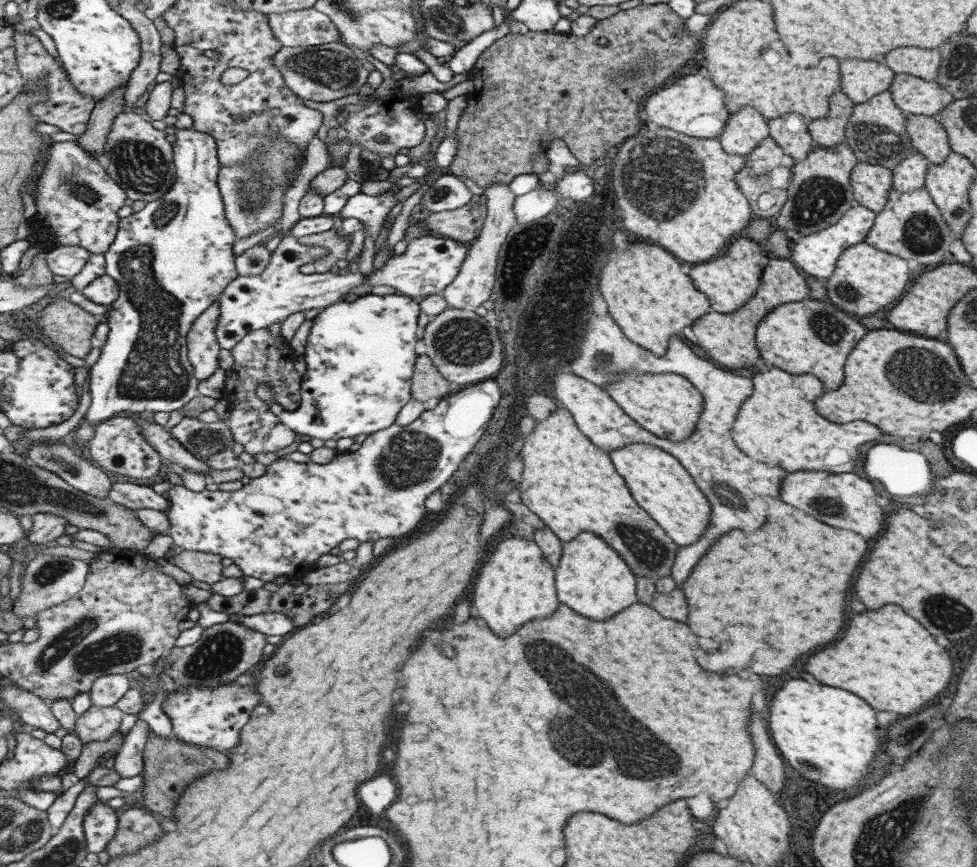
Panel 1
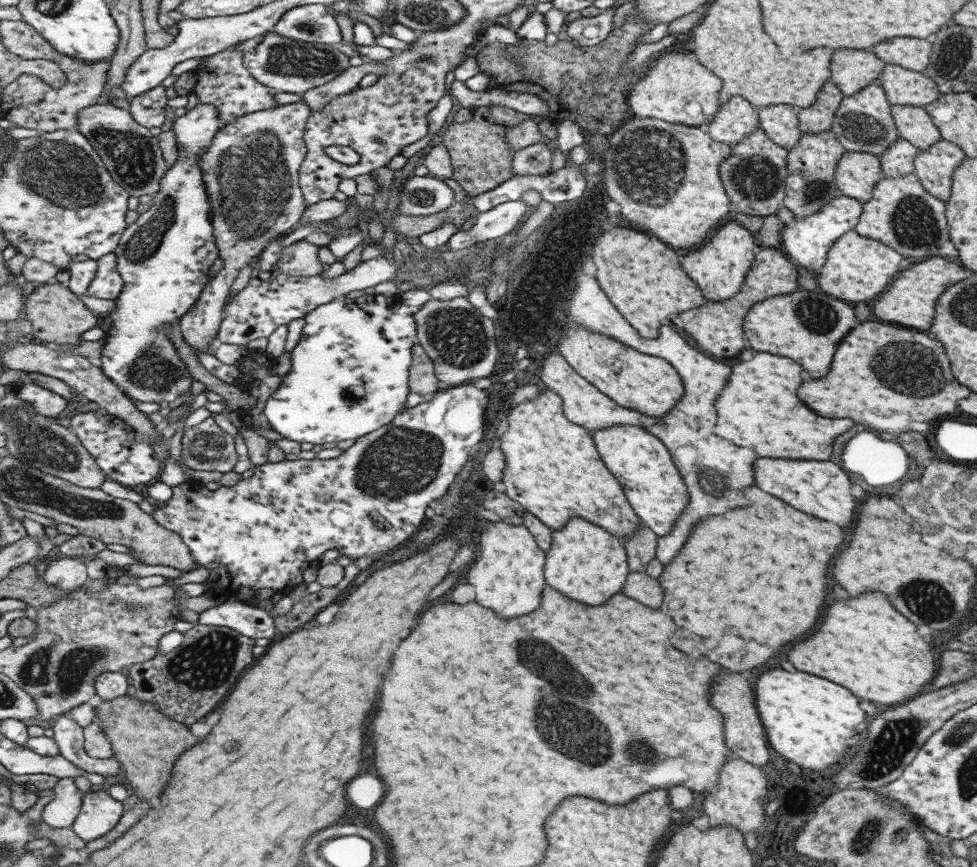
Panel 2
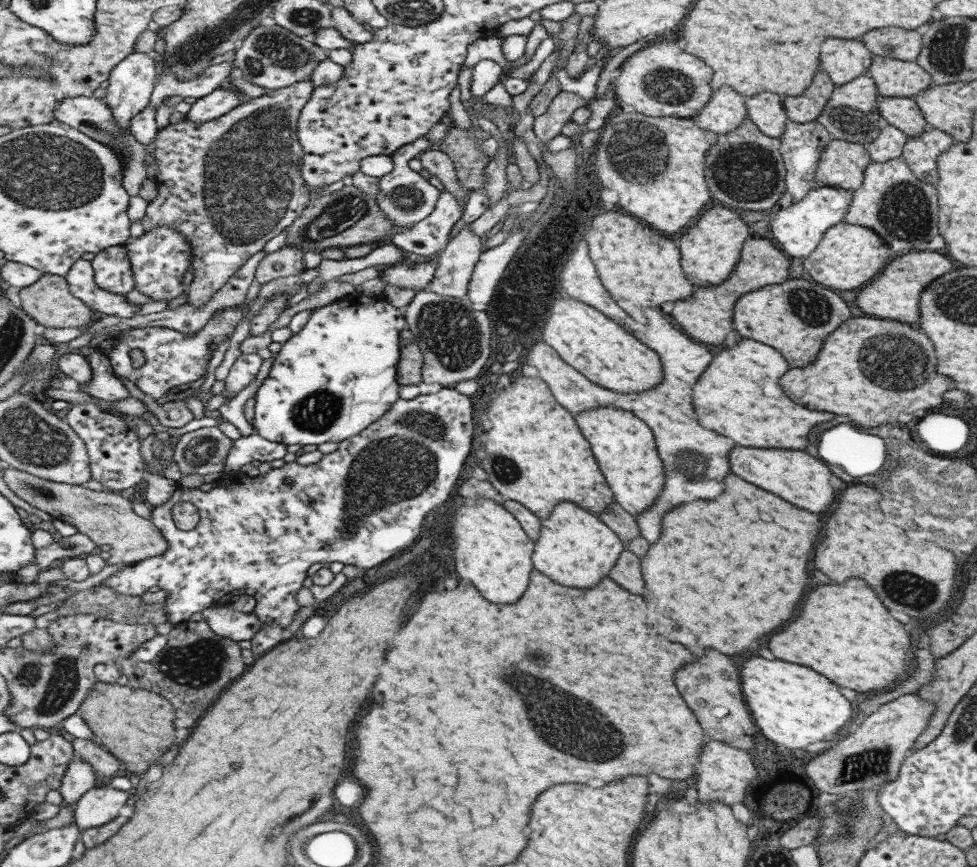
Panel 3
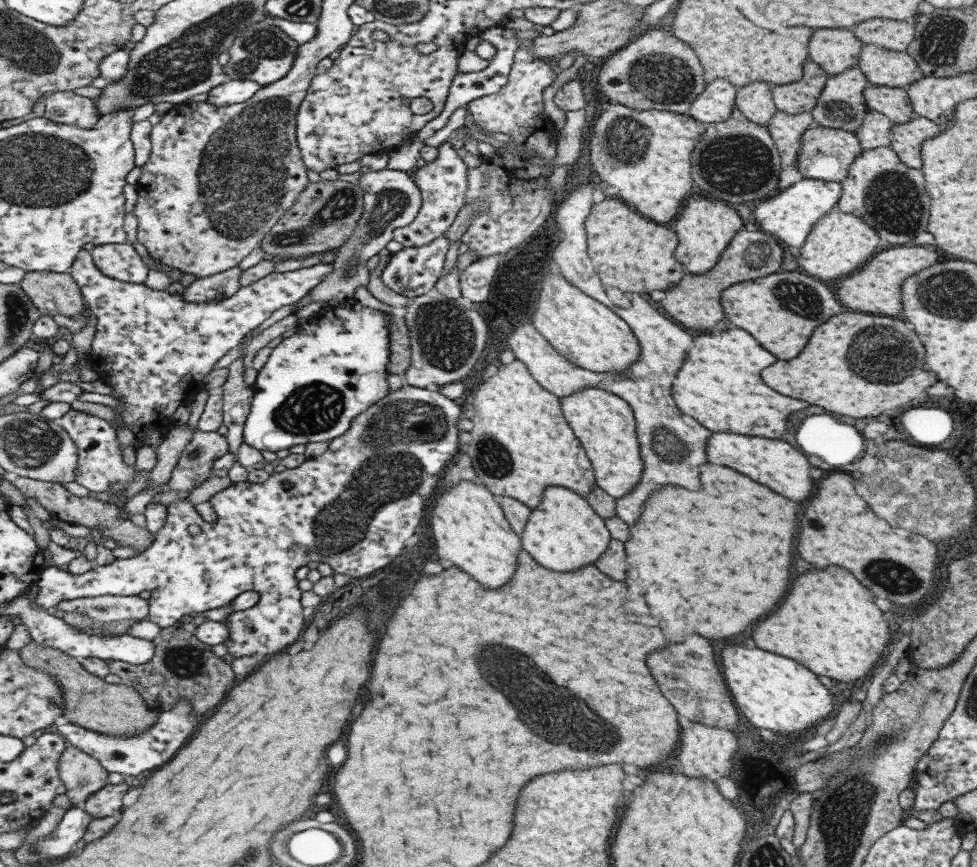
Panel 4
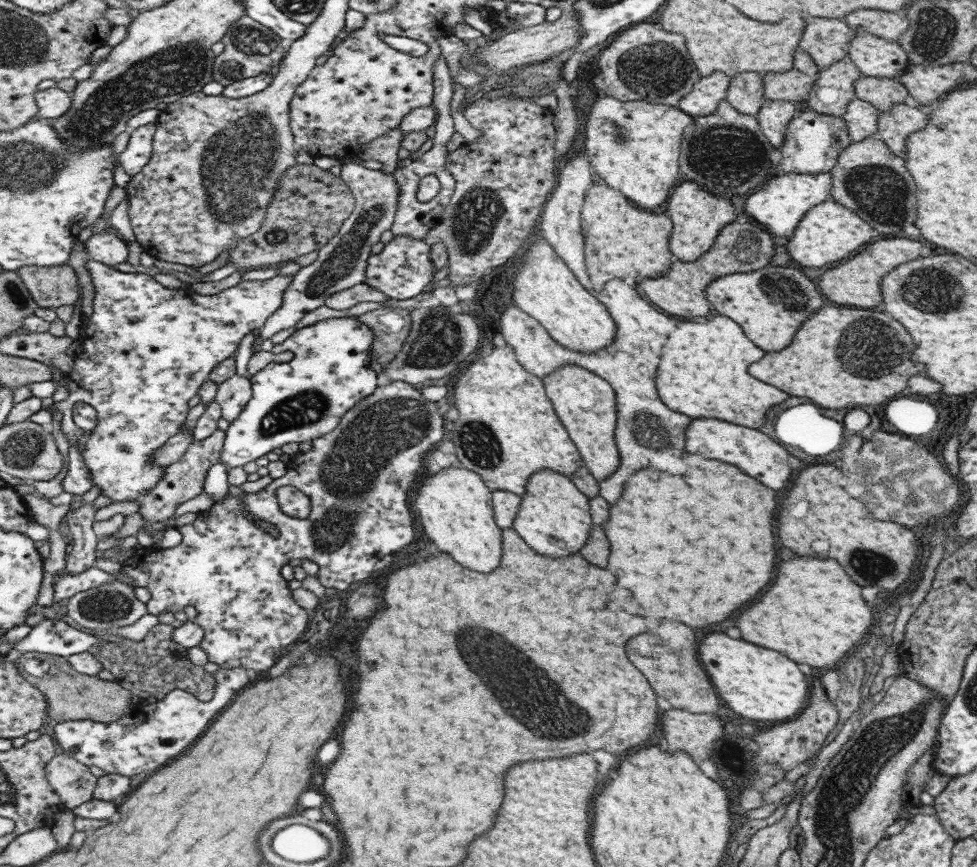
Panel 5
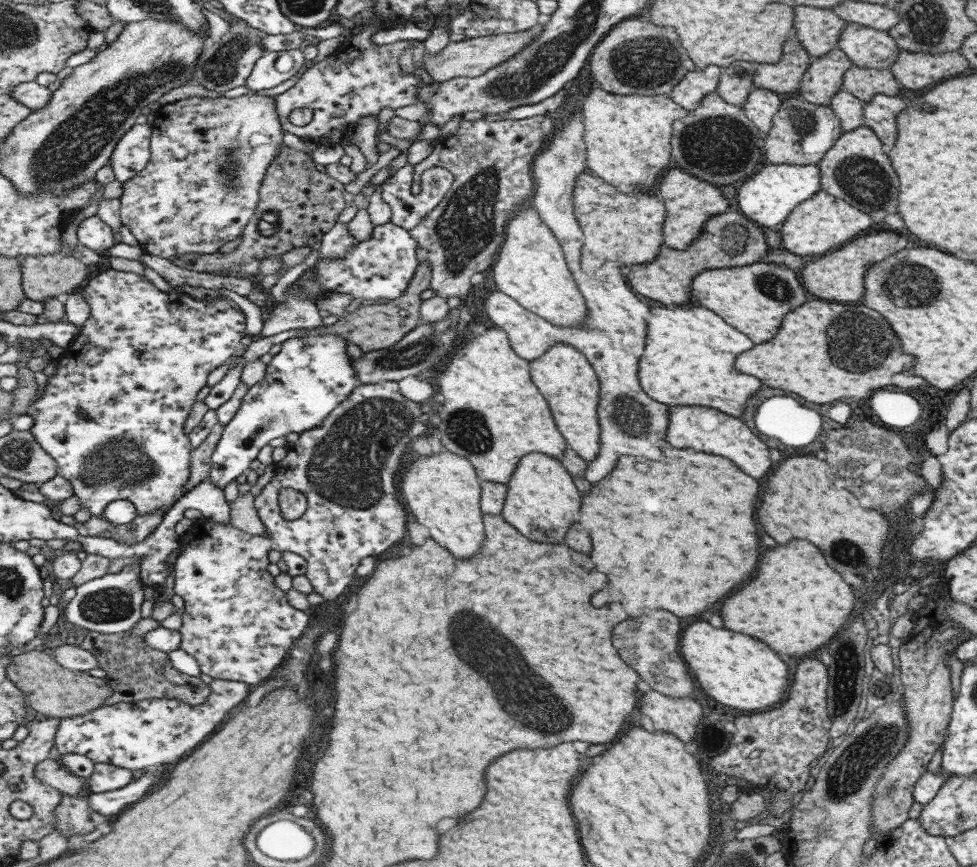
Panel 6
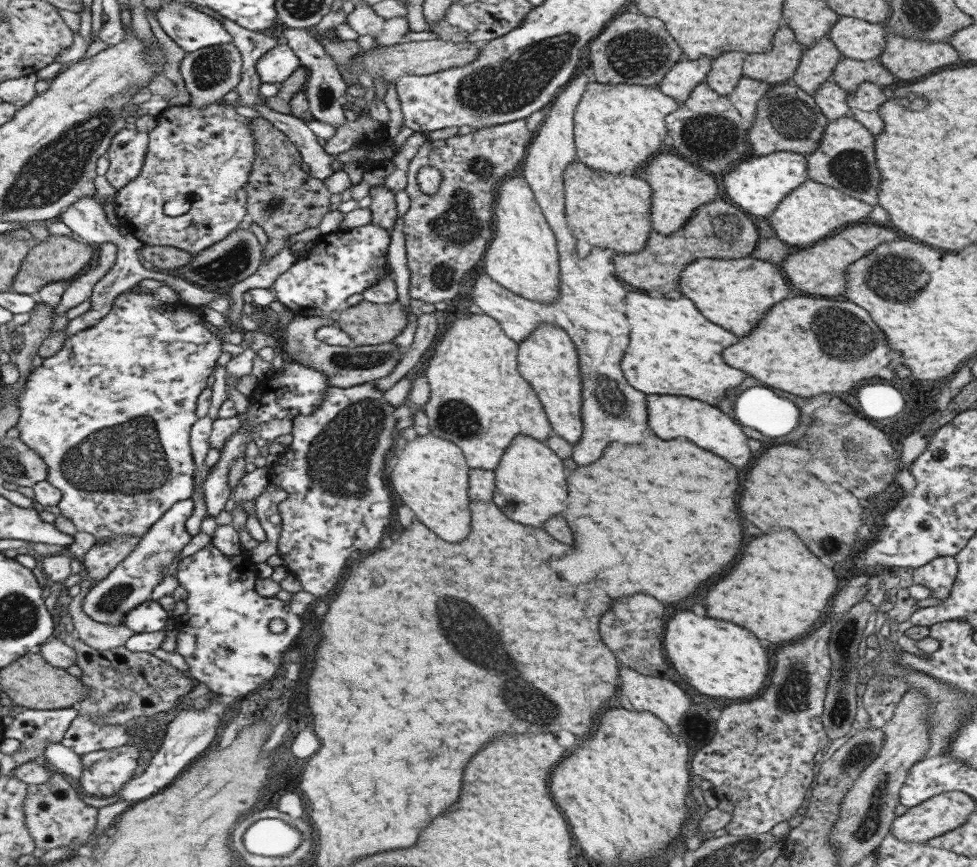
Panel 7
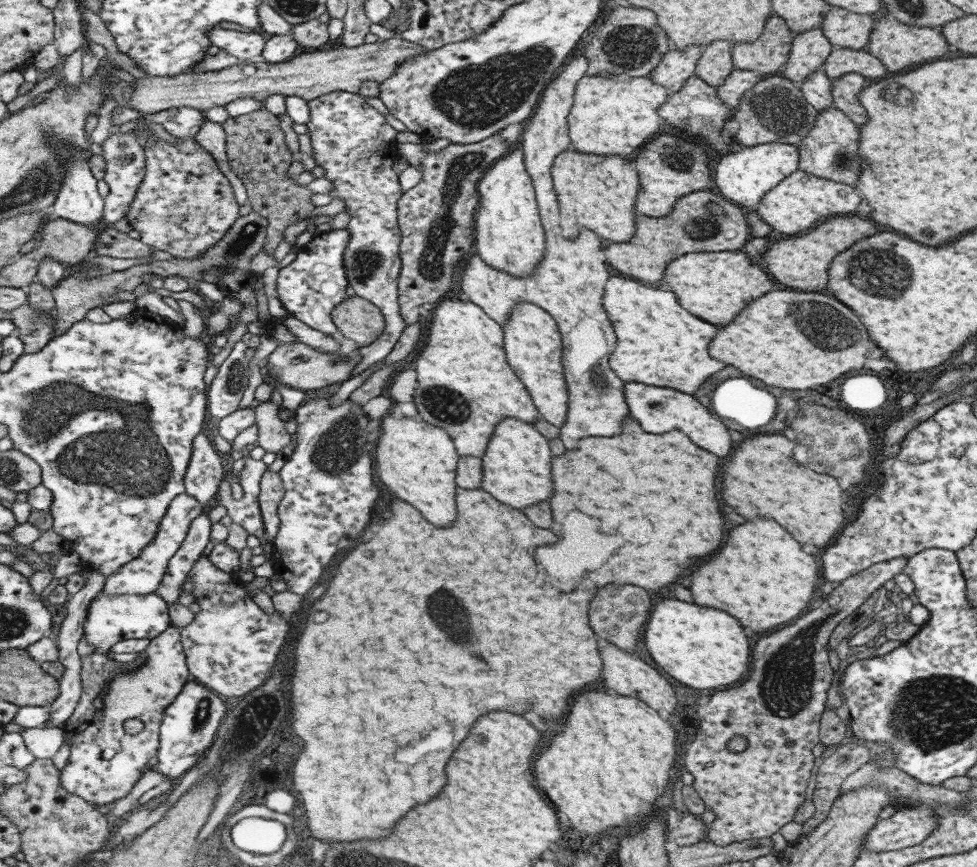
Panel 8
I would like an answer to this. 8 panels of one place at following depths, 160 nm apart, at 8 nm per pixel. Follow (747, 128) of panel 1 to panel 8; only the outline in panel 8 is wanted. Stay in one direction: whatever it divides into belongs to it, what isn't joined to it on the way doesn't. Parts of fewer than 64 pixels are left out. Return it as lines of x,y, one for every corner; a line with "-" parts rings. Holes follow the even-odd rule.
689,45
685,50
669,48
659,62
650,70
650,80
659,86
665,87
669,94
676,93
686,78
694,74
697,58
702,47

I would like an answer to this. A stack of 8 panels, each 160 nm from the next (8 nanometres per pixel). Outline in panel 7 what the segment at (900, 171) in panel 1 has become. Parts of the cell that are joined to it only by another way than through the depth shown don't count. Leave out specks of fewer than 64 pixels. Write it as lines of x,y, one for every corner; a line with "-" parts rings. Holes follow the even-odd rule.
832,80
823,81
821,86
812,94
815,104
828,121
839,117
849,117
846,103
847,91
837,86

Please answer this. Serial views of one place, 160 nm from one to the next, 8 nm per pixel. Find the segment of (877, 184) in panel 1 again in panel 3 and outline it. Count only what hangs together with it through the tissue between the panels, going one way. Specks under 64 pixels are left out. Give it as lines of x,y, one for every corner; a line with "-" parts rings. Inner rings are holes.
831,138
819,155
814,180
819,185
852,192
861,184
869,161
869,155
861,143

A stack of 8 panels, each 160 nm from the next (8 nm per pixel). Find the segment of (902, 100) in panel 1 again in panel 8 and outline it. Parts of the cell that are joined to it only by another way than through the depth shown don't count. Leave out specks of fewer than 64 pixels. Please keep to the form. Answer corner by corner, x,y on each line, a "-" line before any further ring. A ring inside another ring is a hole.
830,6
820,22
824,37
837,47
865,50
875,17

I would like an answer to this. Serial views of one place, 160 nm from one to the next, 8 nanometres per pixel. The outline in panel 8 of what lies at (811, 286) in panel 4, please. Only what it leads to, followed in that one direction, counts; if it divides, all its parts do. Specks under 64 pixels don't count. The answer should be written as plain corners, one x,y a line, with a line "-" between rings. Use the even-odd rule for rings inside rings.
721,251
717,253
692,252
679,256
665,268
662,281
675,295
677,304
696,318
705,318
709,324
727,324
749,302
773,290
786,289
769,276
763,268
751,264
744,253

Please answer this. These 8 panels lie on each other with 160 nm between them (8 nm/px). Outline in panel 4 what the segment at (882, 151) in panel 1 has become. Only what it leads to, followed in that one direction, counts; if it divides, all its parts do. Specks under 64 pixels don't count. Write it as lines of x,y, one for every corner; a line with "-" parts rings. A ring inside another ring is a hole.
858,67
845,69
832,77
828,76
817,97
815,106
809,112
814,123
830,129
846,130
854,134
854,130
859,128
863,117
867,114
868,108
862,95
862,90
867,86
870,84

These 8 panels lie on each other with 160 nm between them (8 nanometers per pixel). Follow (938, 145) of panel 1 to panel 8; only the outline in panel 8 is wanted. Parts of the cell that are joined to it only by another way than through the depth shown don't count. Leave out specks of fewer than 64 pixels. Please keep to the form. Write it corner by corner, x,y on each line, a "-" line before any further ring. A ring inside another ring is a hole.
837,46
831,49
820,69
830,80
845,73
857,73
872,81
885,77
888,72
883,63
867,50
849,50

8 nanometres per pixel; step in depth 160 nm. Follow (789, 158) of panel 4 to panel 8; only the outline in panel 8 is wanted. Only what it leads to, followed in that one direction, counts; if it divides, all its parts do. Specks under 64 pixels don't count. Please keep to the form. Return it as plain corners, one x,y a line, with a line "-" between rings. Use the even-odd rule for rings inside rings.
731,69
731,72
716,86
717,96
730,109
736,109
740,98
751,88
761,76
755,71

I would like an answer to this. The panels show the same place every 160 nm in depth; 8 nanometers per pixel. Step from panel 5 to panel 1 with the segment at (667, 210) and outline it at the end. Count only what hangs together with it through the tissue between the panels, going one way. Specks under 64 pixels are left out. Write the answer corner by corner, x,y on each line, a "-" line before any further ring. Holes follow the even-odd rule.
743,236
733,237
726,249
713,260
693,264
689,270
689,279
693,288
702,292
709,301
709,310
721,314
733,314
745,301
753,296
761,282
761,271
768,259
761,254
760,246

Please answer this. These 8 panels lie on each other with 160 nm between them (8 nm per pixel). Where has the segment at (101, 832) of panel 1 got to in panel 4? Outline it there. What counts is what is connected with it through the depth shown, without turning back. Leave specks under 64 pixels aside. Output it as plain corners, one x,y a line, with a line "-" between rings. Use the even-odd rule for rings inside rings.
124,781
116,785
109,783
99,792
92,794
87,803
78,807
89,812
95,819
115,816
124,809
123,802
125,802
125,794
129,792
129,787
129,784
125,784

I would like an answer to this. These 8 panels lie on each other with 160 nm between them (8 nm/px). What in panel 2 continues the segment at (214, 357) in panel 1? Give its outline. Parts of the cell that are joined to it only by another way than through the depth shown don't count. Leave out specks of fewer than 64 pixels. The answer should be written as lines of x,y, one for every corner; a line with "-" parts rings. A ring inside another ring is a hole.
302,100
246,114
220,127
207,153
200,156
204,183
212,199
212,223
215,226
216,245
219,246
221,259
225,262
201,294
201,300
184,314
184,320
180,322
182,336
195,354
197,351
207,354
207,346
217,340
224,322
226,302
241,271
252,262
253,256
257,256
267,246
269,240
274,240
275,236
282,236
295,227
303,214
305,201
298,185
298,168
306,153
302,134
309,113
309,107

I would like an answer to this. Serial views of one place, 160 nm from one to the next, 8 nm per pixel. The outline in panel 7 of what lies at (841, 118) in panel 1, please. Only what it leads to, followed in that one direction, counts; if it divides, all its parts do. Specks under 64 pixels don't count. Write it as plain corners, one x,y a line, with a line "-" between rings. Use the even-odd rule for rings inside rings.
782,23
772,36
771,50
745,54
741,74
768,85
789,82
798,65
802,49
802,44
795,40
792,30

